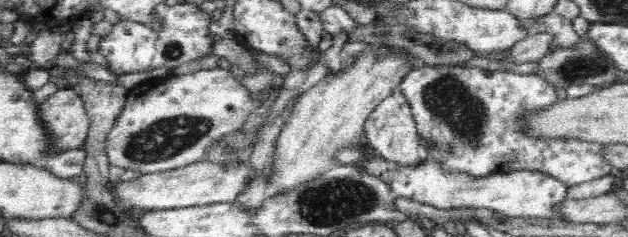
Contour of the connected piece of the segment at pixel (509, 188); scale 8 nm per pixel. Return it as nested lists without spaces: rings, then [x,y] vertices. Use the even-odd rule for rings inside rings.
[[[373,153],[368,161],[361,165],[365,172],[376,174],[389,186],[396,197],[407,197],[415,201],[431,204],[439,209],[459,209],[461,206],[473,208],[491,208],[509,217],[537,216],[556,217],[552,205],[566,198],[568,185],[556,177],[540,171],[517,171],[511,173],[495,173],[489,177],[457,176],[446,172],[432,159],[427,159],[417,167],[399,167],[378,153]]]

